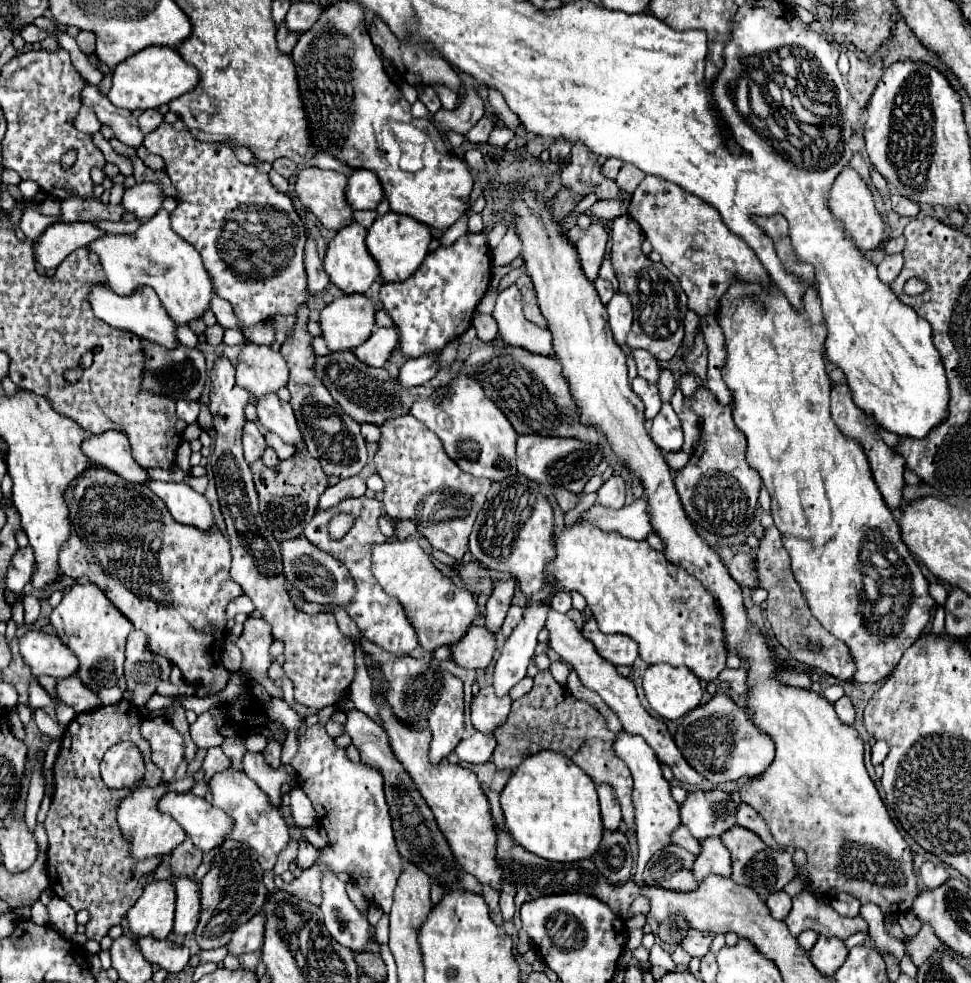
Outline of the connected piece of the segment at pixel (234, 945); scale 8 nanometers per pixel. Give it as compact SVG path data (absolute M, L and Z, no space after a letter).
M256 914L246 924L238 926L234 930L234 934L232 934L230 942L228 942L228 954L242 956L242 954L260 950L262 936L264 936L264 916Z

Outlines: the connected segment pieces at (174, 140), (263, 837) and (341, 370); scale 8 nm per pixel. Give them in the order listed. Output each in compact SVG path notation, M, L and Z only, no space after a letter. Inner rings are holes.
M176 120L174 124L162 122L154 132L148 132L148 134L144 136L144 146L146 146L148 152L160 156L160 158L166 162L166 174L170 176L172 186L178 190L176 210L172 212L172 228L174 228L174 232L180 234L184 240L188 240L188 242L200 252L200 256L202 256L202 260L204 260L204 268L206 268L206 272L210 274L212 288L214 288L216 296L220 296L220 298L224 298L224 300L228 300L228 302L232 304L234 316L238 318L240 326L250 328L250 326L256 326L256 324L260 324L260 322L270 320L270 318L276 316L276 314L292 314L292 316L296 316L296 314L298 314L298 308L306 304L306 296L308 296L308 288L306 288L306 270L304 270L304 244L306 244L306 234L308 234L308 230L306 230L306 224L304 224L302 216L300 216L298 210L294 208L292 198L290 198L288 194L278 192L278 190L270 184L268 174L258 172L256 166L252 166L252 164L242 164L242 162L236 158L234 150L232 150L228 144L224 144L224 142L206 144L206 142L198 142L196 138L192 138L190 130L186 128L186 124L184 124L182 120Z
M232 766L226 768L224 772L212 776L210 792L212 792L212 804L216 808L222 808L234 822L232 830L226 834L226 840L230 838L230 840L248 844L250 848L254 848L262 868L272 870L278 854L284 848L288 848L290 834L288 834L288 826L286 826L280 810L270 804L266 792L262 792L258 788L258 784L254 784L254 780L250 780L244 772L234 770Z
M350 350L316 356L314 372L316 372L316 376L320 376L320 380L326 384L326 388L330 390L330 394L334 396L334 400L342 406L342 410L346 414L350 414L356 422L370 422L376 426L380 426L388 418L408 414L410 406L418 398L430 398L436 392L438 392L438 396L446 396L446 392L442 392L442 388L426 388L426 386L418 386L412 390L400 388L396 384L396 380L390 378L384 368L370 368L370 366L362 364Z

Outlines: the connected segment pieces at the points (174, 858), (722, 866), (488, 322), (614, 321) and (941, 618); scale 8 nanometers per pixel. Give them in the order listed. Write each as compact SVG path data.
M186 838L178 848L174 848L174 852L170 856L170 868L174 872L172 882L176 882L180 878L194 880L194 872L202 862L204 862L204 854L192 844L190 838Z
M710 838L710 840L700 840L702 848L694 860L694 878L702 880L708 874L720 874L720 876L730 876L730 852L726 846L720 842L720 838Z
M476 314L472 326L478 332L478 338L484 342L492 342L498 336L498 326L496 320L492 318L492 314Z
M616 292L612 300L606 304L606 308L610 314L610 328L612 328L614 340L626 352L626 336L632 324L632 304L624 294Z
M938 606L934 615L934 621L932 623L931 633L939 635L944 632L945 625L945 609Z

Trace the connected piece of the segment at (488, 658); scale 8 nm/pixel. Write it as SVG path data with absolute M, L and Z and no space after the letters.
M470 626L470 632L466 632L458 644L450 644L450 652L456 666L478 670L492 662L494 644L496 638L484 626Z

